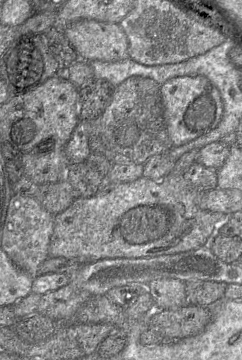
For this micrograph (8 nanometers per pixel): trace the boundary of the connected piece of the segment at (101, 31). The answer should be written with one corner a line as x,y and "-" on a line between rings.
81,20
63,28
63,34
87,62
115,62
128,58
128,39
119,24

